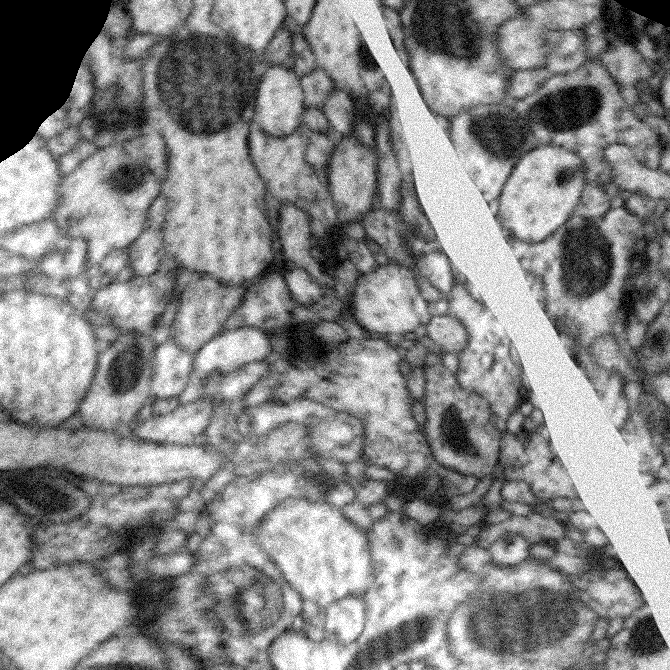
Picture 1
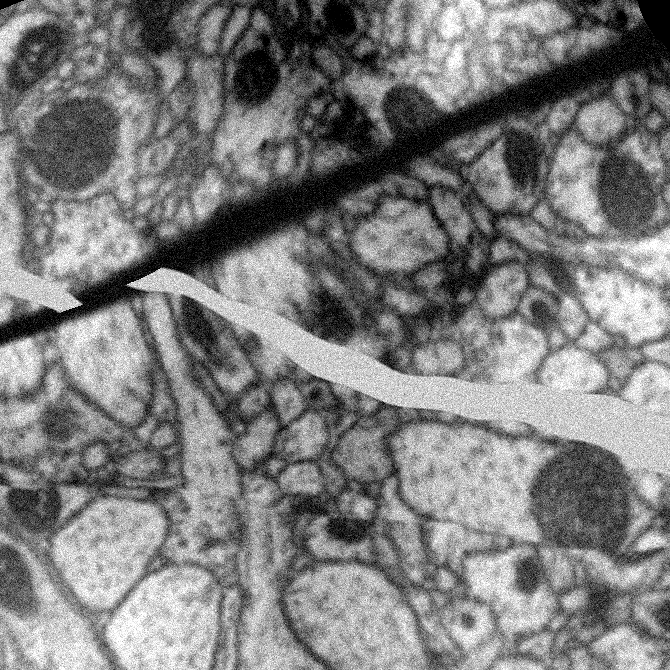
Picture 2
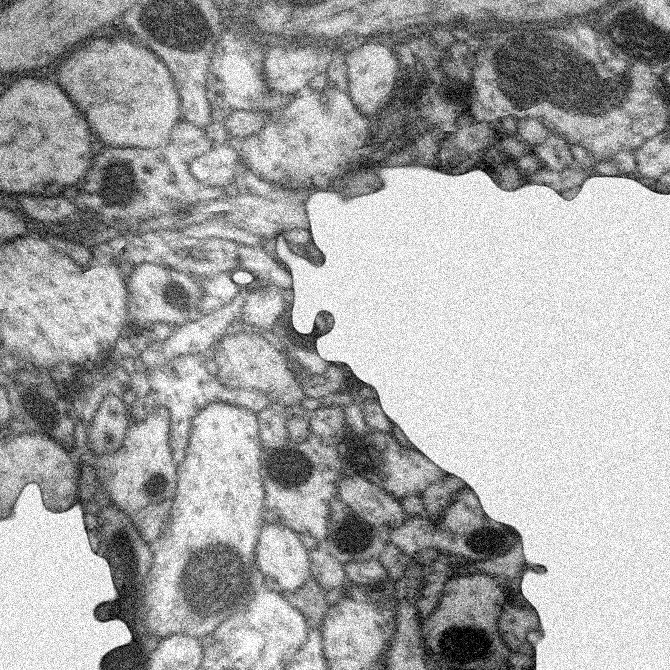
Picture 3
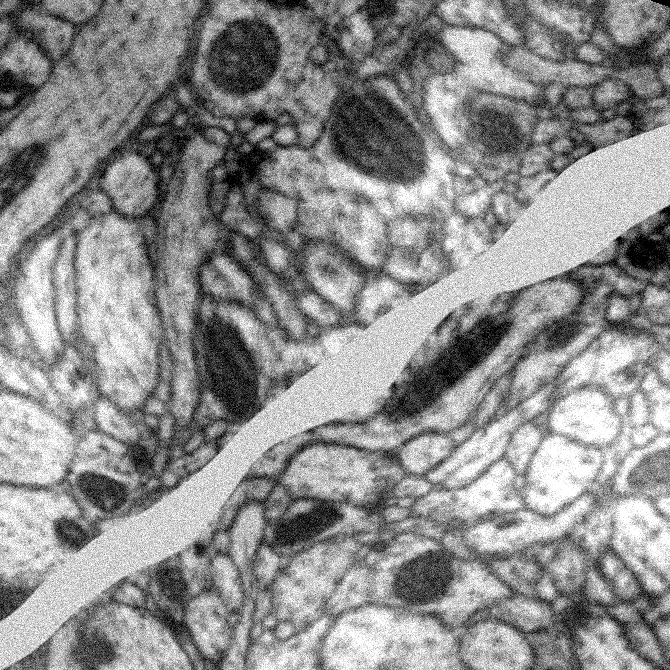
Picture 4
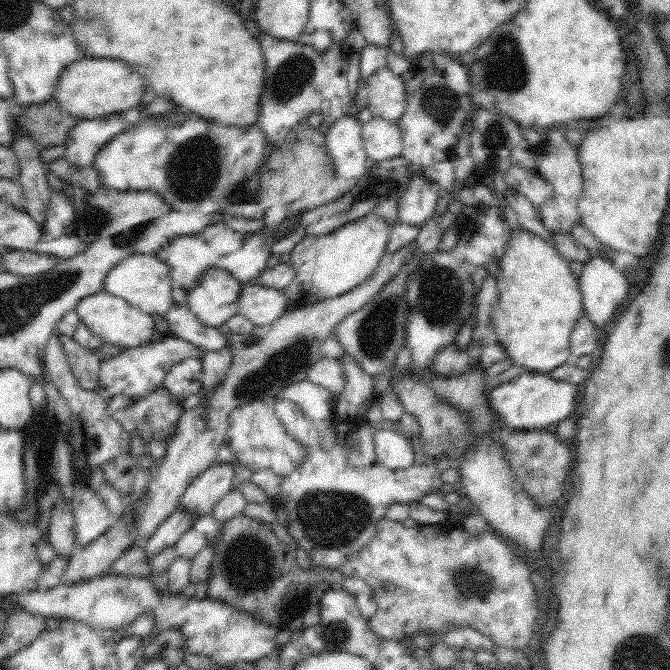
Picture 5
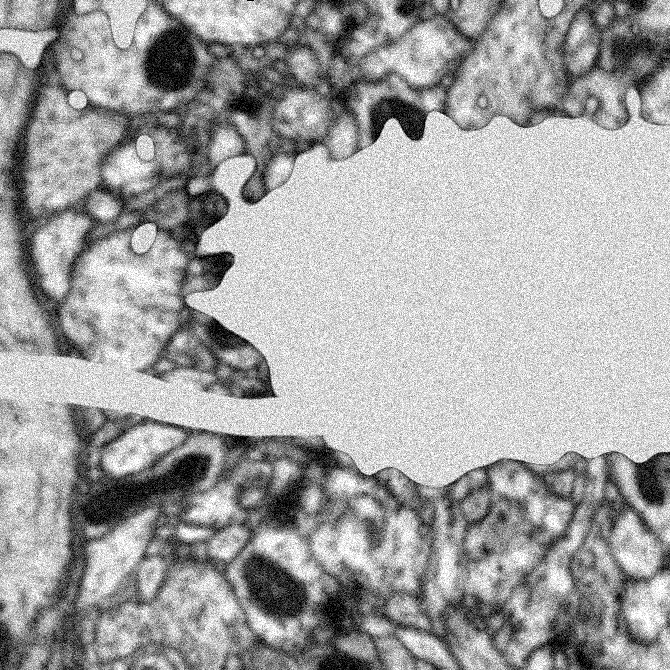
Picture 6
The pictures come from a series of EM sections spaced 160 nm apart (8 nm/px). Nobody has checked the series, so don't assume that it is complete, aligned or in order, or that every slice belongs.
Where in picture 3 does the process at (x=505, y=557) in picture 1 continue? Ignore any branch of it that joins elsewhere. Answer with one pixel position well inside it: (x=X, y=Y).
(x=555, y=152)

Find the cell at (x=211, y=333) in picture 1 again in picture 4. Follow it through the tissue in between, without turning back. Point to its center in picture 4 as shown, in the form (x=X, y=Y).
(x=306, y=582)

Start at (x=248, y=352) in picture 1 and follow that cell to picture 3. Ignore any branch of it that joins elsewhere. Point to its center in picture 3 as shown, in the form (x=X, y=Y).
(x=264, y=304)

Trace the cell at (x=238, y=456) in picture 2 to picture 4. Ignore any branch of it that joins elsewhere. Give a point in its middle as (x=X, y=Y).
(x=450, y=396)

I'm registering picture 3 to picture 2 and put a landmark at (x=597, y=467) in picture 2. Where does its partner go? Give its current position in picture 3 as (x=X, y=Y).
(x=250, y=583)

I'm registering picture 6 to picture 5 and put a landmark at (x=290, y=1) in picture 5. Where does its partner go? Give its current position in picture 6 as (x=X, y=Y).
(x=418, y=48)

